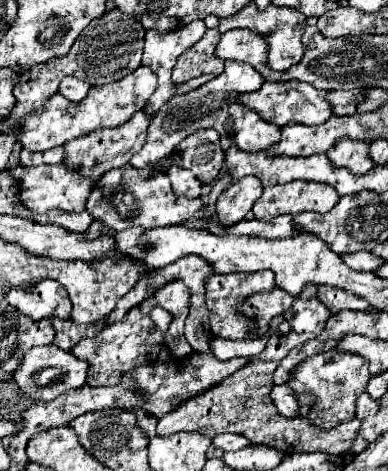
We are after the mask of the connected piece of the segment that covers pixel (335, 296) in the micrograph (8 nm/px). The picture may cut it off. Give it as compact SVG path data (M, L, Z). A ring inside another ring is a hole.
M319 286L321 302L333 310L331 314L337 314L341 310L369 310L369 302L363 298L353 298L353 294L345 294L343 290L331 288L331 286Z

